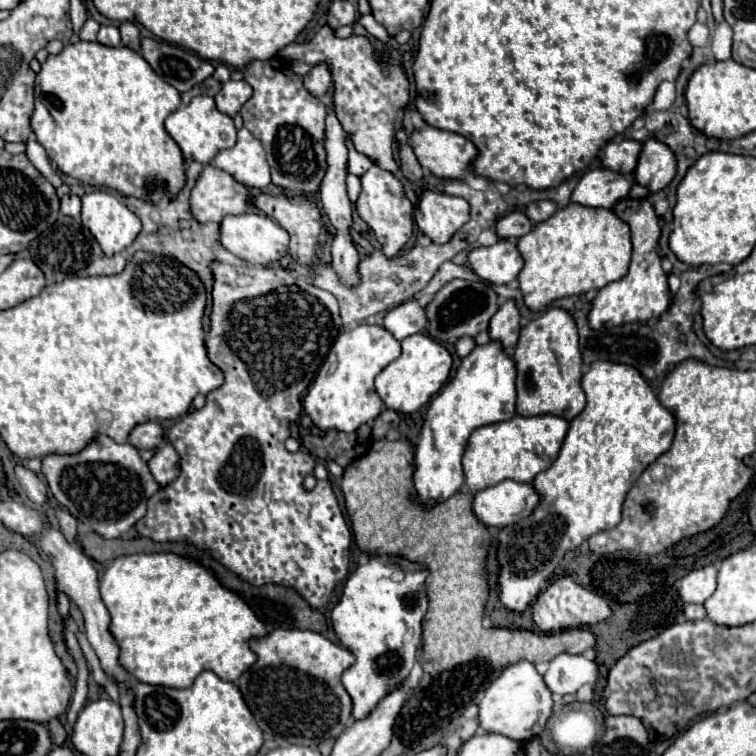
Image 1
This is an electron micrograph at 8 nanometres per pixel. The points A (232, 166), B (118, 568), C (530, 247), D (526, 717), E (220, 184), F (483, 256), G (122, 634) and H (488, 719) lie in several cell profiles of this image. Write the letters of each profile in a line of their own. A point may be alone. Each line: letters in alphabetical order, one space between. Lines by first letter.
A
B G
C
D H
E
F

